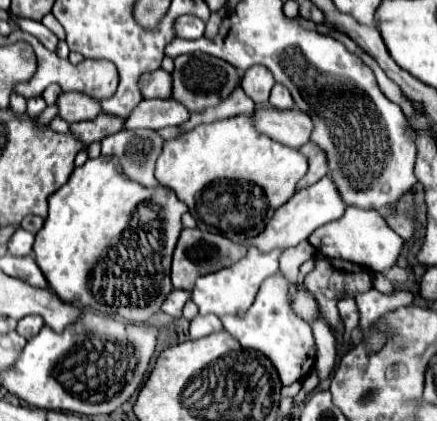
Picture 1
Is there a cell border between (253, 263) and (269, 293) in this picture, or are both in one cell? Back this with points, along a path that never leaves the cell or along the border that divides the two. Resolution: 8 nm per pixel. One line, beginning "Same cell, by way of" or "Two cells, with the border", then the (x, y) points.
Two cells, with the border (221, 318), (224, 316), (242, 317), (245, 315), (255, 302), (263, 281), (279, 271)

